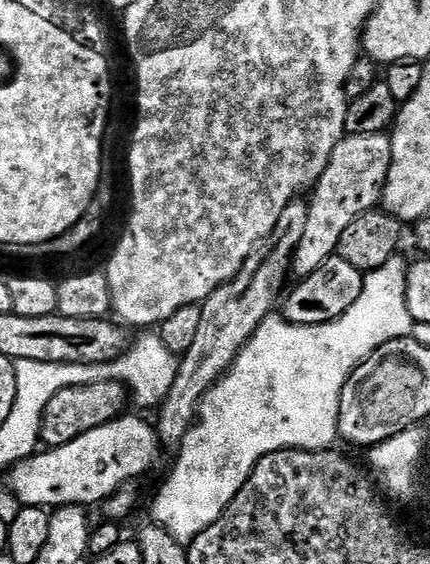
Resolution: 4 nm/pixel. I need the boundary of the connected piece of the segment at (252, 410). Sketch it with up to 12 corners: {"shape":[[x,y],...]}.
{"shape":[[409,264],[331,322],[271,314],[202,396],[152,519],[187,546],[267,454],[338,443],[409,336]]}

